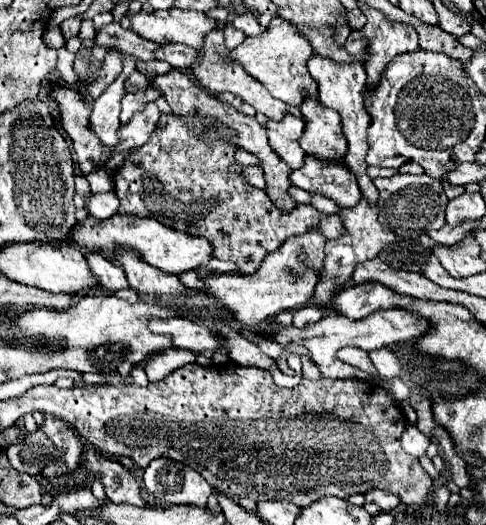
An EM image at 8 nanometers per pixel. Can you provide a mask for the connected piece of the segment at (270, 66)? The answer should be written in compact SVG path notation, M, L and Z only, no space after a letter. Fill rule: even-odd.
M273 18L265 32L257 36L247 36L243 44L231 50L229 58L237 60L245 68L245 72L249 72L249 76L259 80L259 84L269 90L273 98L279 98L289 106L299 106L303 94L317 96L317 84L307 72L307 60L311 54L313 54L311 44L297 34L293 24L289 24L283 18Z

